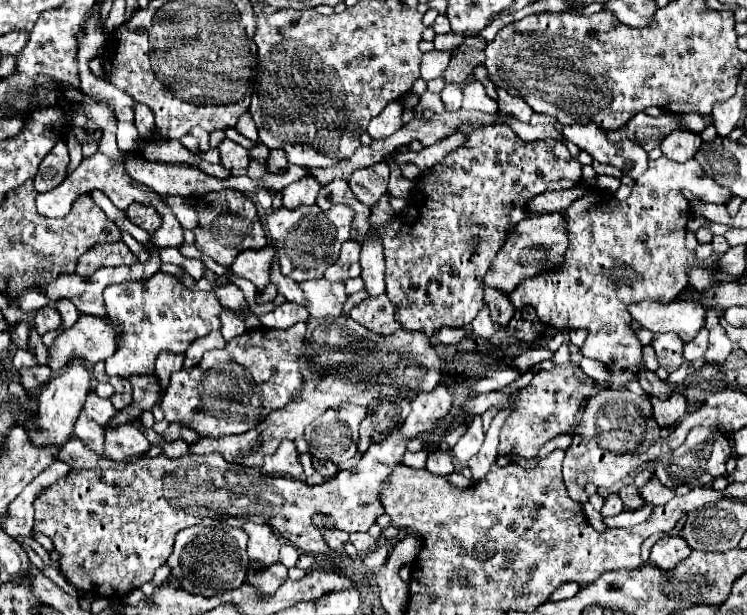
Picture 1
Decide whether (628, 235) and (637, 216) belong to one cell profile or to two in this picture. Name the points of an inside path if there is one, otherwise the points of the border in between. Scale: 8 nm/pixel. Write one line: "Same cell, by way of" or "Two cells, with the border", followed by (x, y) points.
Same cell, by way of (635, 227)

